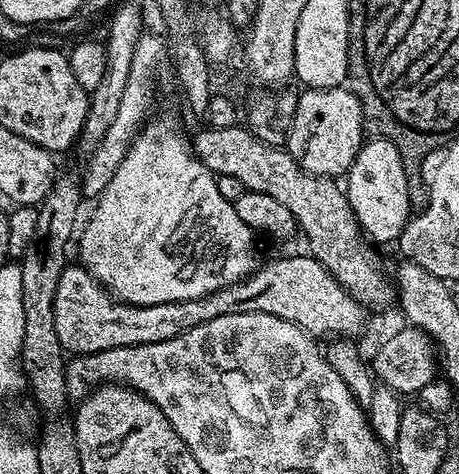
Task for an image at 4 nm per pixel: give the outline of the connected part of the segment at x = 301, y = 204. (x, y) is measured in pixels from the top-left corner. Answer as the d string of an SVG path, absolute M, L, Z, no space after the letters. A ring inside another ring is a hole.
M211 126L204 128L203 132L192 136L194 156L200 158L200 162L204 162L204 166L208 166L208 170L213 172L215 177L237 178L238 181L244 182L246 191L269 194L271 198L276 198L276 202L288 206L288 210L292 210L294 215L295 225L306 235L306 240L310 243L309 255L318 260L320 266L324 266L324 270L328 270L328 274L332 274L332 278L336 278L336 282L340 282L340 286L344 286L344 290L352 294L352 298L356 298L363 306L369 306L371 309L380 307L382 299L389 292L391 295L392 284L387 273L386 276L382 273L382 260L374 253L375 245L367 239L362 227L355 220L354 212L346 201L345 191L339 185L337 188L334 185L337 183L331 177L308 174L294 161L292 154L285 147L260 142L260 138L252 135L245 126L230 129L216 129Z

